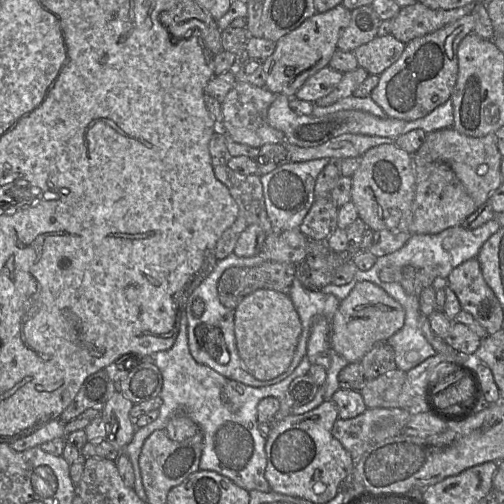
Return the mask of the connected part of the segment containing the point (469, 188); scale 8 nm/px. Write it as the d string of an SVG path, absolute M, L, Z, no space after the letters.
M453 128L441 129L427 133L425 142L416 154L426 162L437 161L449 165L477 207L487 203L491 194L503 183L503 156L499 152L495 134L475 138Z

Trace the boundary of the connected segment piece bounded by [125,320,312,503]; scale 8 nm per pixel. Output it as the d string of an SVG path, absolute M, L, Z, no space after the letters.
M182 320L174 345L168 350L150 355L150 358L162 374L163 386L159 395L162 405L158 409L158 417L151 423L137 428L132 441L125 447L125 453L134 471L133 490L137 496L143 502L147 502L139 468L139 456L143 444L151 433L165 429L168 421L175 415L189 417L203 434L204 445L199 464L200 470L215 471L247 491L272 491L265 478L266 435L263 426L258 422L257 406L266 397L284 400L291 382L297 377L308 374L312 365L308 357L303 357L297 368L281 382L262 387L248 386L228 379L209 366L196 362L190 353L188 330L185 321Z

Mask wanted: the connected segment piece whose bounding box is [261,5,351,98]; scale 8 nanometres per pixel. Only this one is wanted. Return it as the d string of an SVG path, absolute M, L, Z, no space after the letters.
M338 5L333 9L316 13L306 19L299 27L292 30L275 44L274 53L261 61L265 89L277 94L294 98L304 82L313 74L328 67L328 64L337 51L337 43L343 30L348 26L351 10Z

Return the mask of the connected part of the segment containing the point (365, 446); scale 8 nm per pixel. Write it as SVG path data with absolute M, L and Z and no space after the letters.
M367 408L351 419L338 419L332 428L337 439L354 461L374 445L402 434L402 429L411 417L404 408Z

